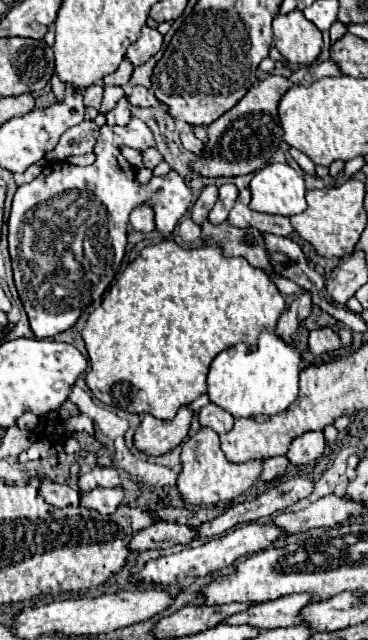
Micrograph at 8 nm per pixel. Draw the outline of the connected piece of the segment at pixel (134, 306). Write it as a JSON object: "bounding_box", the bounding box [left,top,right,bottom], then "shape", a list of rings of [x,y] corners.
{"bounding_box":[83,240,285,420],"shape":[[[173,240],[145,246],[139,256],[117,276],[103,294],[99,308],[89,314],[83,328],[83,340],[89,352],[91,368],[85,376],[87,386],[107,406],[123,412],[151,414],[159,420],[175,418],[181,406],[191,404],[207,392],[207,372],[211,360],[239,342],[255,350],[263,330],[273,332],[279,316],[285,310],[285,300],[277,286],[243,258],[223,256],[219,246],[181,248]]]}

